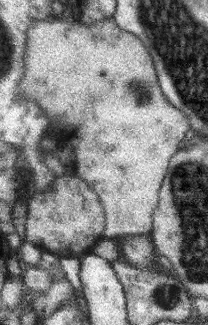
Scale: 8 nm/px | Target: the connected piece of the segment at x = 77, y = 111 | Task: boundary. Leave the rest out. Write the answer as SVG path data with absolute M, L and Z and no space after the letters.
M54 17L51 21L37 20L30 24L30 30L27 31L27 34L27 74L24 76L22 84L20 84L20 99L37 103L46 112L51 123L59 121L64 124L64 129L60 132L61 137L58 140L61 144L72 146L73 154L75 154L73 172L91 184L91 188L95 189L95 192L98 193L102 200L102 205L106 212L106 227L102 234L103 238L117 239L125 235L151 233L154 227L154 214L160 203L160 190L163 181L168 175L170 162L180 152L180 149L185 146L187 141L185 136L192 128L190 118L185 116L180 108L173 106L171 101L163 96L162 86L157 80L157 72L155 72L155 64L153 64L151 54L147 52L147 48L143 46L143 42L137 38L136 34L119 28L115 18L97 21L92 26L79 22L67 22L59 17Z

